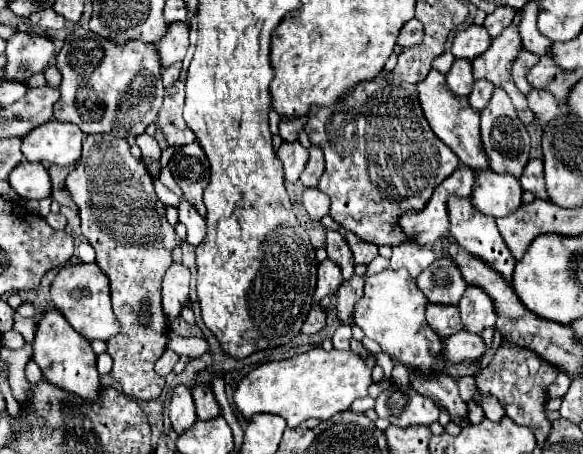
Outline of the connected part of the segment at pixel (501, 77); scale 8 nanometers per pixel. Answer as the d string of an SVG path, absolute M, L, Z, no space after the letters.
M511 24L507 30L503 30L503 34L499 34L491 42L491 48L487 50L487 54L481 54L479 58L473 60L473 76L475 80L485 78L493 82L495 86L503 88L511 96L511 102L517 110L519 120L525 124L531 124L535 122L535 116L531 116L525 96L517 90L517 86L511 80L511 66L519 54L519 46L521 46L519 30L515 24Z

